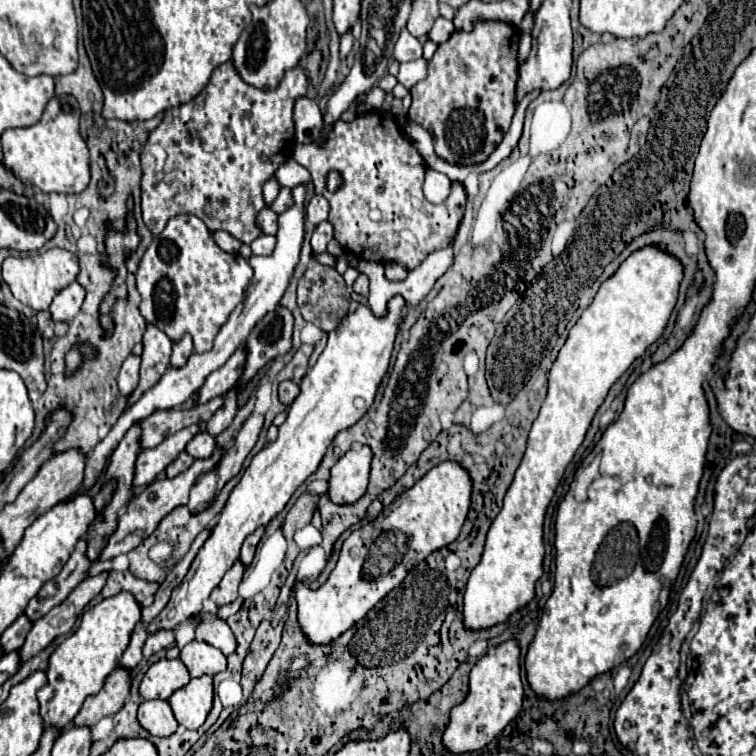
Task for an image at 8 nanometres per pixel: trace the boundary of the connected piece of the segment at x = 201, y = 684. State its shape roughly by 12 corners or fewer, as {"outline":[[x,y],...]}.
{"outline":[[212,677],[190,679],[170,707],[186,729],[198,729],[212,709]]}

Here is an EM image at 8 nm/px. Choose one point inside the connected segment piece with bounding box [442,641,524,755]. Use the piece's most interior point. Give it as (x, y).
(494, 699)

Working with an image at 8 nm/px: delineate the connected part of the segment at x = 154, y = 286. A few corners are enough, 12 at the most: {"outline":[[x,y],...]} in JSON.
{"outline":[[198,217],[142,255],[140,313],[212,349],[252,269]]}

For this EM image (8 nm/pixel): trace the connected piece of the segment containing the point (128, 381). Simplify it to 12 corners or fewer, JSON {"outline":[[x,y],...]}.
{"outline":[[130,355],[118,373],[118,387],[128,397],[138,385],[140,357]]}

